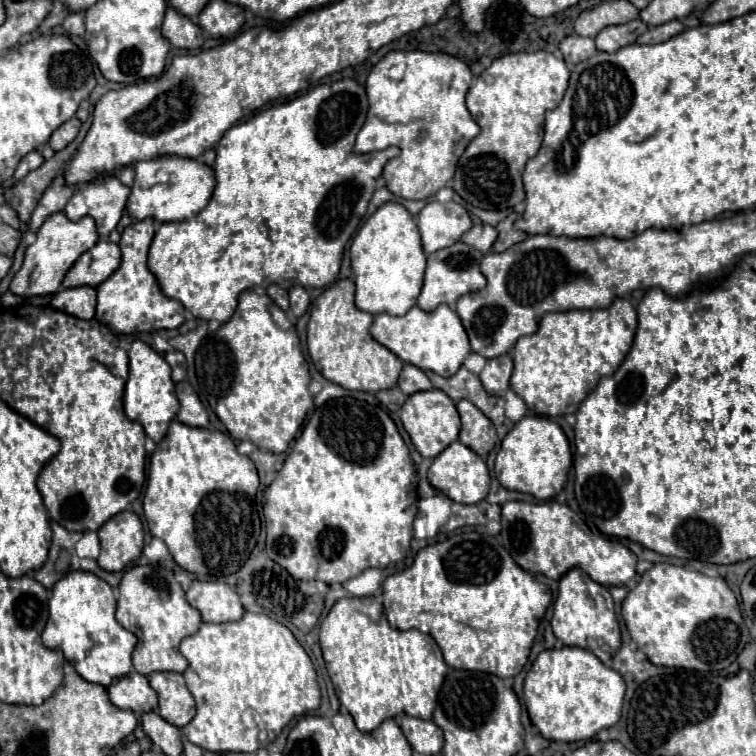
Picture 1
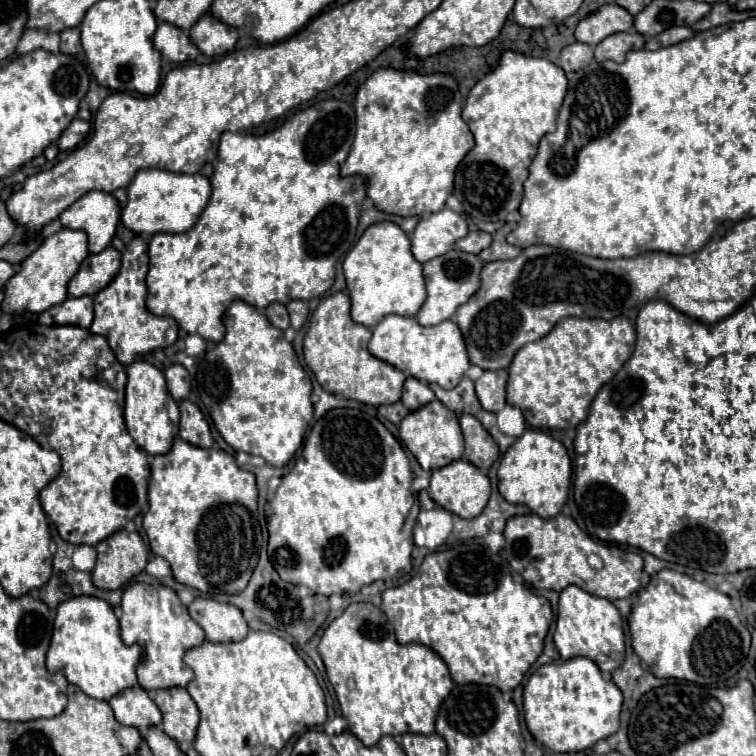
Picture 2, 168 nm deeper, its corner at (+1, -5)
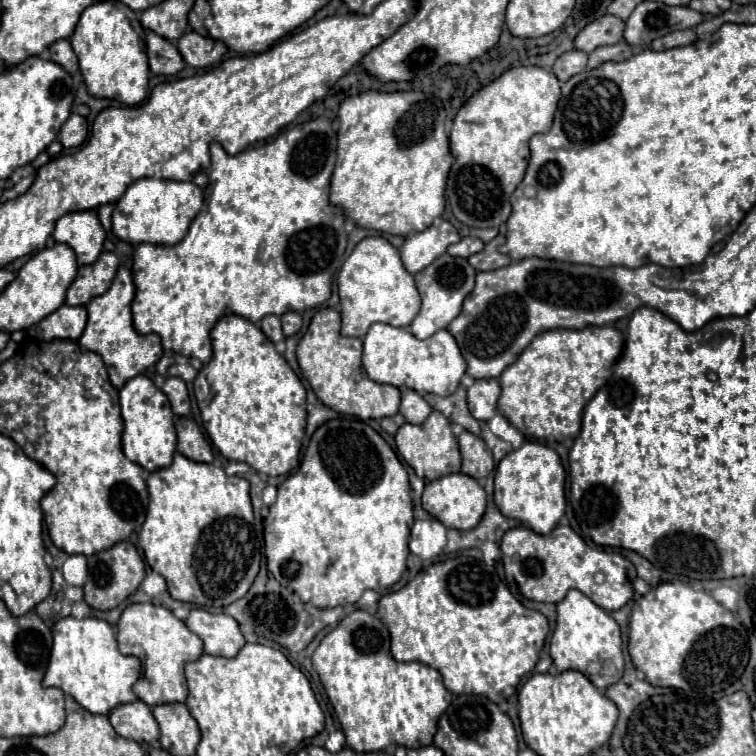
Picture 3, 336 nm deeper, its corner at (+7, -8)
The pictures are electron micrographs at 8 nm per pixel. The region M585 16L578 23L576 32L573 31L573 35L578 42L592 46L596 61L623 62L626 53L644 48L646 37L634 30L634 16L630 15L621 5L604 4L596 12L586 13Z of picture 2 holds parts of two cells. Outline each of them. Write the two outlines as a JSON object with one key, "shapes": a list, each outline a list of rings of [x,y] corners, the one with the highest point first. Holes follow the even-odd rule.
{"shapes":[[[[604,4],[596,12],[586,13],[585,16],[573,35],[575,40],[592,48],[609,35],[634,29],[634,16],[618,4]]],[[[636,30],[614,33],[593,47],[596,61],[623,62],[626,53],[644,48],[645,36]]]]}

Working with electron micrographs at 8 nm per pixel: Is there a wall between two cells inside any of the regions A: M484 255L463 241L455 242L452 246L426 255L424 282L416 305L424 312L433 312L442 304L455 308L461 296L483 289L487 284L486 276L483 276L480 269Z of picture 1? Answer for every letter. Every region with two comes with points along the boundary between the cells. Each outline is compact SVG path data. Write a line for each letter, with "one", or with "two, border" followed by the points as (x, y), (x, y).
A: one

